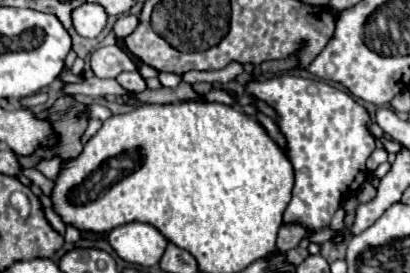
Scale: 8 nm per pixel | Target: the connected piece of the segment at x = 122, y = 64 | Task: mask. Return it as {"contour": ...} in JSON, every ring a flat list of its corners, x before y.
{"contour":[[101,46,91,54,91,70,97,78,117,78,121,72,131,72,137,66,129,54,115,46]]}

